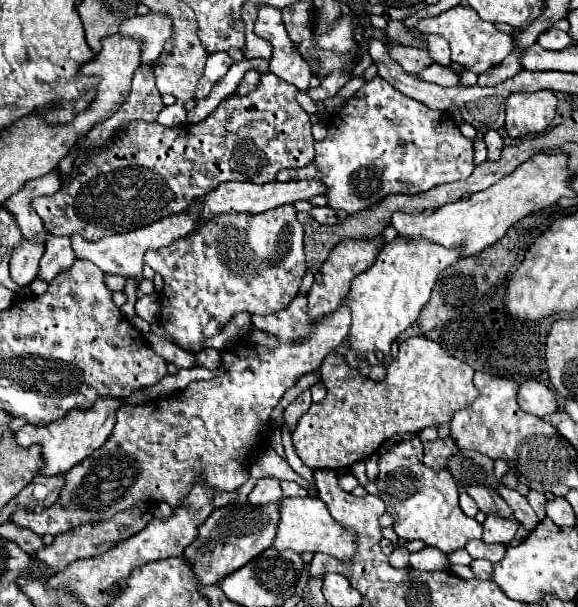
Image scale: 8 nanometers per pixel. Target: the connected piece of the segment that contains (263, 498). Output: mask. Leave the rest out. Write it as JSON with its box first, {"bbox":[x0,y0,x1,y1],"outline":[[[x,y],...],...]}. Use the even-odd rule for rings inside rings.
{"bbox":[249,477,283,505],"outline":[[[263,477],[255,483],[253,491],[249,493],[249,501],[255,505],[263,505],[263,503],[273,503],[273,501],[281,501],[283,493],[279,487],[279,479],[275,477]]]}

